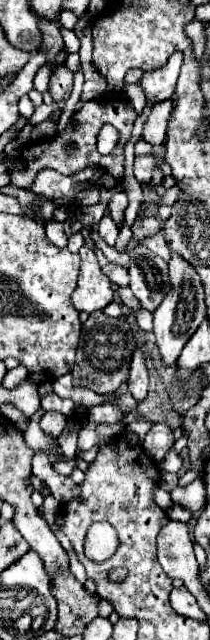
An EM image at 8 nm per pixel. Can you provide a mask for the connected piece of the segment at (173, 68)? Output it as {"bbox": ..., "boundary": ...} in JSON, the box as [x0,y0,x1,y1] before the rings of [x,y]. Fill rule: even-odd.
{"bbox":[139,53,183,105],"boundary":[[[175,53],[171,55],[167,67],[143,73],[139,87],[145,91],[147,105],[155,105],[173,97],[181,63],[183,63],[183,53]]]}

